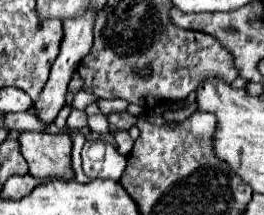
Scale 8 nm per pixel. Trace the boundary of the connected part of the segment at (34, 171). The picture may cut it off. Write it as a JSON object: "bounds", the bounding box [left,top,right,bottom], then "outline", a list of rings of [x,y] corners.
{"bounds":[18,132,74,180],"outline":[[[22,132],[18,140],[22,146],[22,154],[30,166],[30,174],[34,178],[70,180],[74,176],[70,158],[70,136],[48,132]]]}

